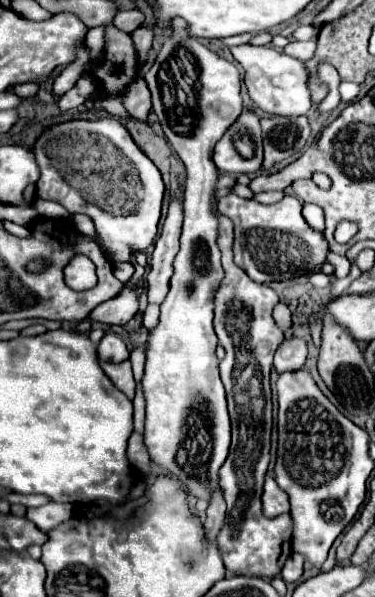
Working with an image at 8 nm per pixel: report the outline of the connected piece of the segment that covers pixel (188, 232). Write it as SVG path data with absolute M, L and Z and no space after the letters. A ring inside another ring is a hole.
M172 19L172 33L164 41L156 63L144 75L148 89L152 93L152 109L158 115L158 121L164 129L166 139L178 153L178 157L186 165L188 179L184 183L184 229L180 237L180 251L174 259L174 275L170 279L170 291L160 305L160 323L148 337L146 351L146 371L142 379L144 397L146 397L146 431L144 443L150 451L150 457L156 465L168 469L168 473L186 489L188 495L196 499L210 501L214 489L218 489L218 469L228 457L230 447L230 417L226 409L224 385L218 375L218 359L216 359L216 333L212 327L214 319L214 293L224 277L220 265L220 249L218 249L218 219L214 215L214 199L216 199L216 181L218 167L212 161L214 145L226 133L226 129L234 123L234 119L242 113L242 97L240 97L240 73L236 65L220 57L218 53L204 47L196 37L186 35L186 21ZM198 471L206 475L204 481L198 479Z

